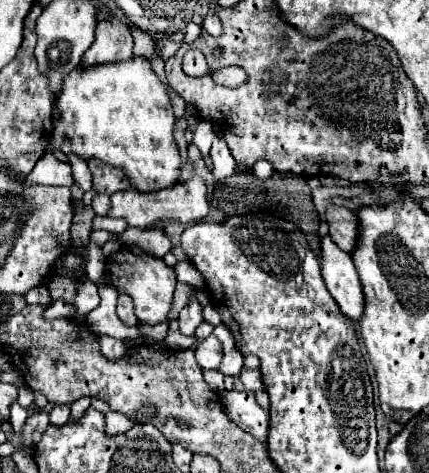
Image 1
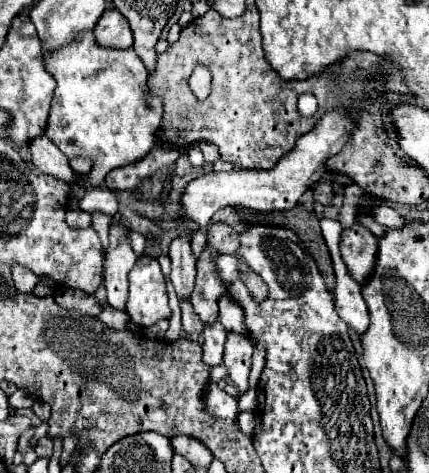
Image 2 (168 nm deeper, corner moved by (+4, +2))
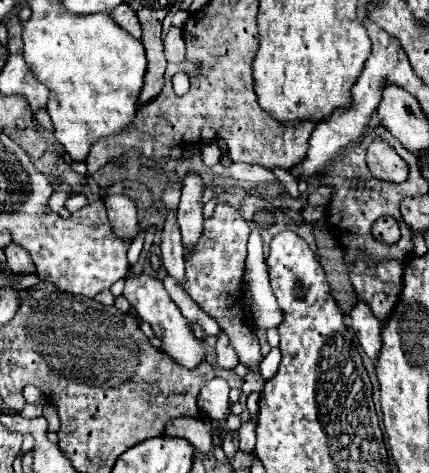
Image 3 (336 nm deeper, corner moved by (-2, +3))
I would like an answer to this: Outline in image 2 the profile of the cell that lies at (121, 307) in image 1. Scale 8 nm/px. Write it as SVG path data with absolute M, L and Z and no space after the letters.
M123 223L113 225L109 229L109 251L105 261L105 289L107 289L107 301L117 311L127 311L127 273L135 265L137 255L129 247L129 243L123 239L127 227Z

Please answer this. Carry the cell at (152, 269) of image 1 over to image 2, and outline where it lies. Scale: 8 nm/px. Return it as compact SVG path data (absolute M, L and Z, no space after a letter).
M141 255L129 271L131 309L127 315L141 327L151 327L159 319L171 317L167 303L167 283L155 257Z

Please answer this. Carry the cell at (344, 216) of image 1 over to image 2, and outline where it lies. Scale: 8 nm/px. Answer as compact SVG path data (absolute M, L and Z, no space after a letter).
M353 223L341 233L341 257L353 275L355 281L361 283L361 277L373 269L373 249L375 245L367 243L367 227L361 223Z

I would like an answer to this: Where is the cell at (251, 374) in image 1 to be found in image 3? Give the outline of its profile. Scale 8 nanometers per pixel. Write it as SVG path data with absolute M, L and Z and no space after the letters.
M219 202L215 206L211 218L207 218L205 224L203 224L203 232L201 232L199 244L195 244L195 248L191 252L183 252L183 258L185 258L185 282L183 282L183 290L197 302L197 306L207 316L217 320L221 330L229 336L231 346L237 350L241 364L247 364L249 368L253 368L261 360L261 352L259 352L259 340L257 340L253 328L247 328L247 318L245 318L243 272L245 272L245 258L247 258L247 236L249 236L249 226L243 220L243 216L235 208L231 208L229 204Z

